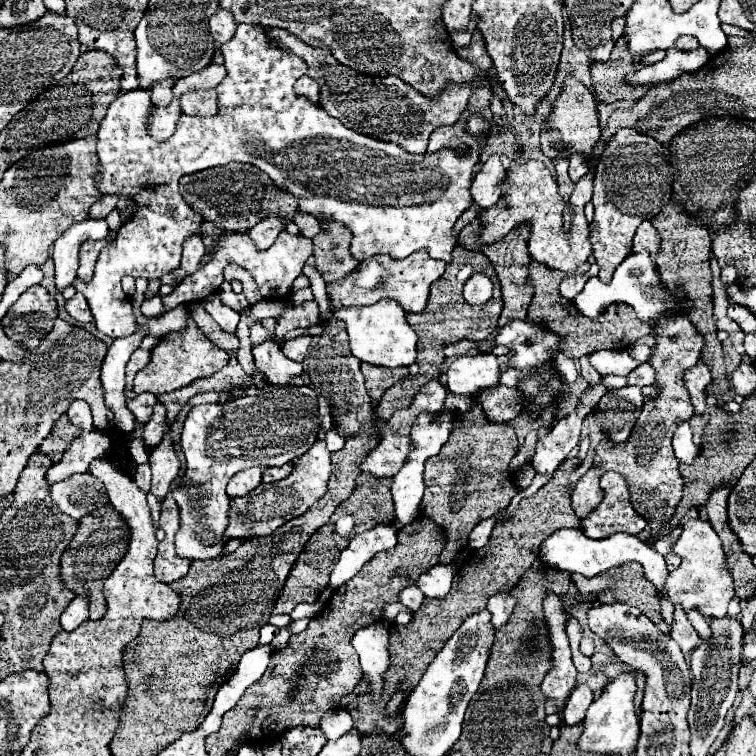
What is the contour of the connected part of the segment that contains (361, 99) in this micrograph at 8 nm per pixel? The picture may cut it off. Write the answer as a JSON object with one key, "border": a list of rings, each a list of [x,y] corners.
{"border":[[[273,28],[273,30],[269,30],[269,36],[273,40],[277,40],[277,44],[285,46],[287,50],[291,50],[293,54],[297,54],[299,58],[303,58],[307,62],[307,76],[311,76],[321,88],[319,106],[329,116],[341,120],[343,126],[347,126],[355,132],[361,132],[365,136],[371,136],[375,140],[395,142],[411,154],[425,154],[427,136],[439,126],[455,124],[459,120],[459,116],[463,114],[463,110],[469,102],[469,96],[473,94],[473,88],[479,88],[483,82],[479,76],[475,76],[471,82],[459,82],[459,84],[449,82],[437,96],[429,98],[429,96],[423,96],[421,92],[409,88],[409,84],[405,84],[397,76],[383,78],[383,76],[359,74],[353,68],[339,64],[329,50],[311,48],[285,30]]]}

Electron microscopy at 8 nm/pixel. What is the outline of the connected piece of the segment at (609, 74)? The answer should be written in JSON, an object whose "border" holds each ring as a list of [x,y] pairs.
{"border":[[[619,38],[613,48],[613,54],[607,62],[591,64],[593,88],[601,102],[609,104],[615,100],[639,100],[641,96],[645,96],[645,92],[649,88],[629,88],[625,84],[625,76],[633,68],[641,68],[639,60],[641,60],[641,56],[631,54],[627,50],[627,42],[623,38]]]}

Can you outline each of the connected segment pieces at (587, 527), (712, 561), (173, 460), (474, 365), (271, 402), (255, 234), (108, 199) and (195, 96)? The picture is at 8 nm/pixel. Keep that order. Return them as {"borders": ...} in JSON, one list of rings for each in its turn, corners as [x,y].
{"borders":[[[[605,472],[599,480],[603,500],[599,506],[581,518],[581,530],[587,538],[607,538],[615,532],[639,534],[647,522],[633,510],[629,502],[629,486],[625,476],[617,472]]],[[[693,518],[683,526],[683,532],[679,540],[673,544],[673,554],[681,558],[681,564],[675,572],[667,576],[665,588],[667,596],[673,604],[679,604],[685,612],[689,608],[699,608],[705,616],[711,618],[723,618],[727,614],[727,604],[735,596],[733,590],[733,578],[727,570],[721,540],[713,526],[703,518]]],[[[165,428],[165,436],[157,448],[153,448],[149,456],[153,480],[151,480],[151,492],[155,494],[157,500],[163,500],[169,492],[169,484],[177,478],[179,474],[179,460],[173,452],[171,438],[169,438],[169,428]]],[[[495,354],[455,358],[447,370],[447,386],[455,394],[473,394],[481,388],[499,386],[499,362]]],[[[271,386],[269,392],[263,392],[259,396],[243,394],[227,402],[193,406],[185,418],[181,434],[181,448],[187,460],[181,486],[187,490],[187,494],[173,494],[181,510],[181,532],[177,532],[175,540],[179,556],[189,556],[191,560],[219,558],[227,542],[223,538],[223,532],[227,526],[227,508],[229,508],[226,492],[229,476],[233,476],[239,470],[245,470],[247,466],[267,468],[267,466],[283,466],[287,462],[297,460],[317,440],[319,430],[321,430],[321,420],[317,412],[317,392],[311,386]]],[[[269,216],[269,218],[261,220],[261,224],[253,226],[247,232],[247,236],[255,242],[255,248],[257,250],[267,250],[273,244],[273,240],[277,238],[277,234],[285,228],[285,224],[287,224],[285,220],[277,220],[273,216]]],[[[105,196],[105,198],[97,200],[89,208],[89,218],[105,218],[111,210],[115,210],[115,204],[117,204],[117,196]]],[[[187,90],[181,94],[181,110],[195,116],[213,116],[217,114],[217,96],[215,90]]]]}

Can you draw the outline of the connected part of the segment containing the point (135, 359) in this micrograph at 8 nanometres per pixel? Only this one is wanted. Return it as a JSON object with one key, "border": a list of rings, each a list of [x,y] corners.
{"border":[[[137,348],[137,350],[131,354],[131,360],[129,360],[129,364],[127,364],[127,384],[125,384],[129,390],[133,388],[133,378],[135,378],[135,374],[149,364],[149,358],[151,358],[151,352],[149,352],[149,350],[143,350],[143,348]]]}

